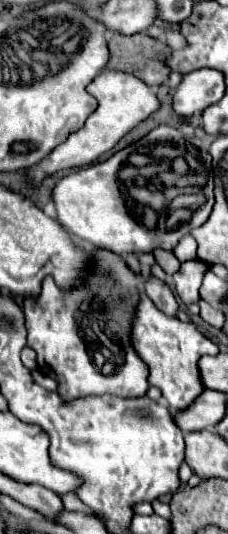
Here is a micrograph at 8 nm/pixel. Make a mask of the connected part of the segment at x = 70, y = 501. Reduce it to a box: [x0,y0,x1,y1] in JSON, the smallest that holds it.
[60,493,94,515]

